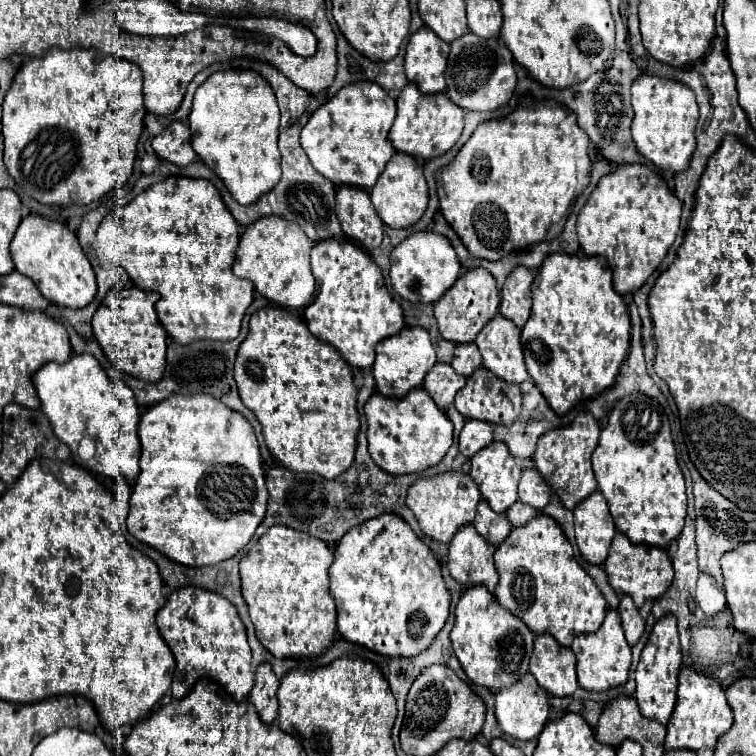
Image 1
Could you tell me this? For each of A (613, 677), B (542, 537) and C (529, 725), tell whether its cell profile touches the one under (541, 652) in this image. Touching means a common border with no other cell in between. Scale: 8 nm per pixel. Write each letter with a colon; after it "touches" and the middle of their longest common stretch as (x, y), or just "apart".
A: touches (575, 666)
B: touches (553, 638)
C: touches (539, 684)

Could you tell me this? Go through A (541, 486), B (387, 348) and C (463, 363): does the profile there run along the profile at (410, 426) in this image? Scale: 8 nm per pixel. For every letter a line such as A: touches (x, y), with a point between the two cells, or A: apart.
A: apart
B: touches (396, 397)
C: apart

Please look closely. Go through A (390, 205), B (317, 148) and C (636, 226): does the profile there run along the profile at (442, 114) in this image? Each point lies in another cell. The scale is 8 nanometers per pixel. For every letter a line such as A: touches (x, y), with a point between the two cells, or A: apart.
A: touches (408, 154)
B: touches (392, 124)
C: apart

